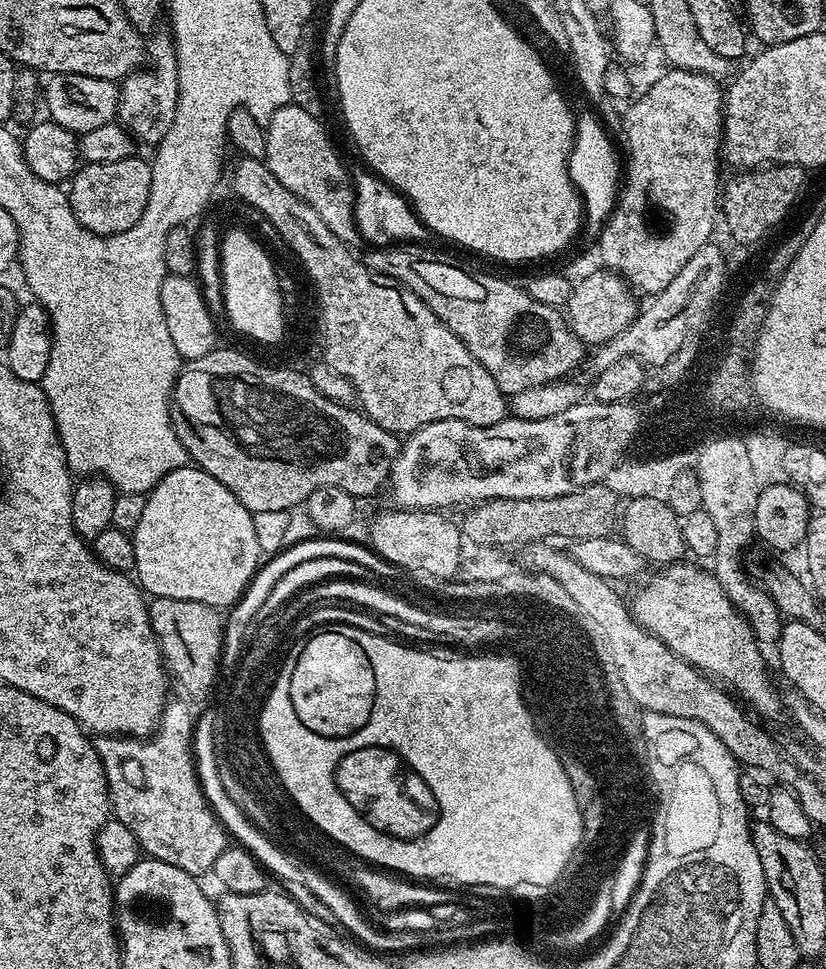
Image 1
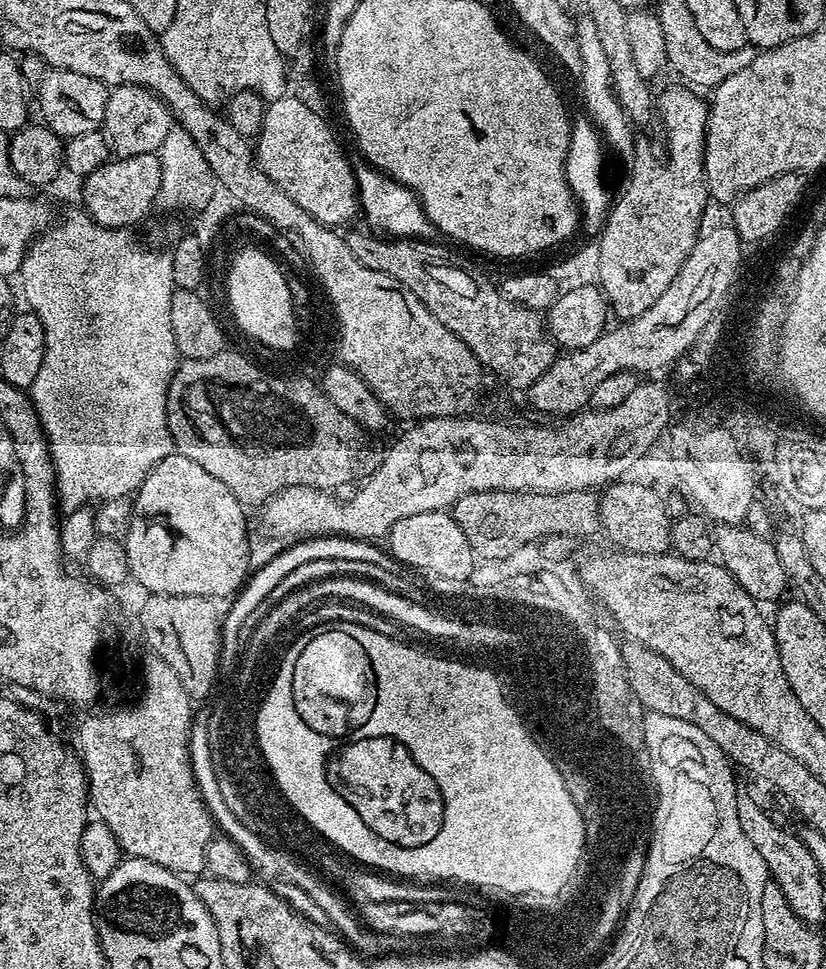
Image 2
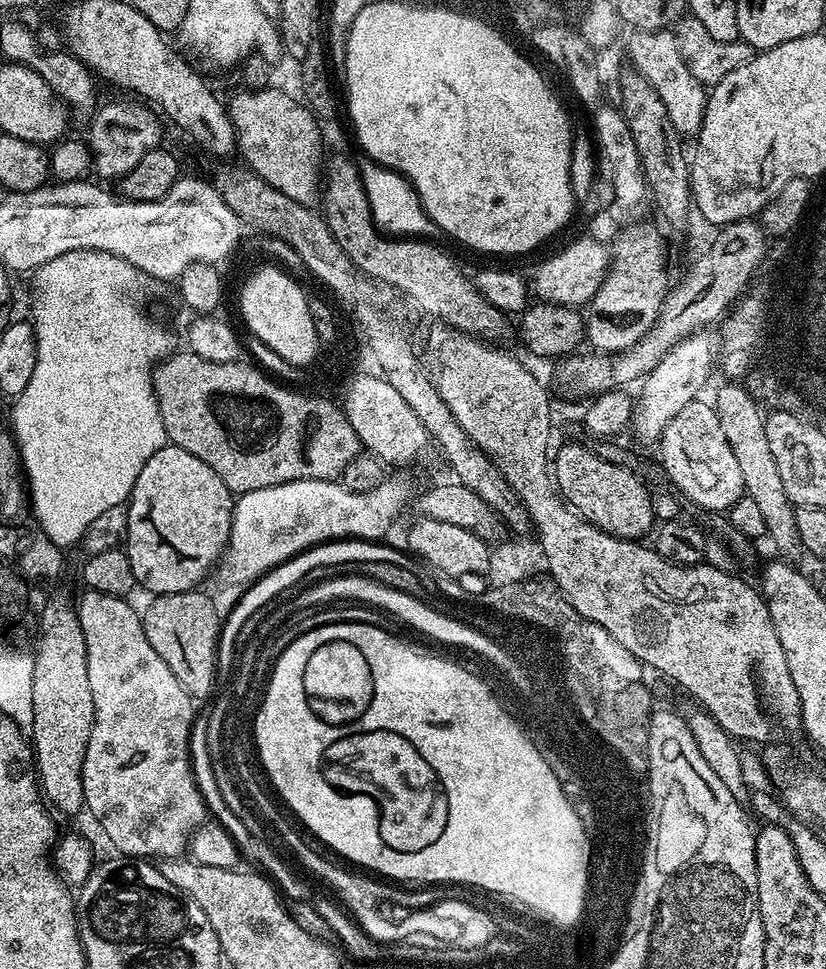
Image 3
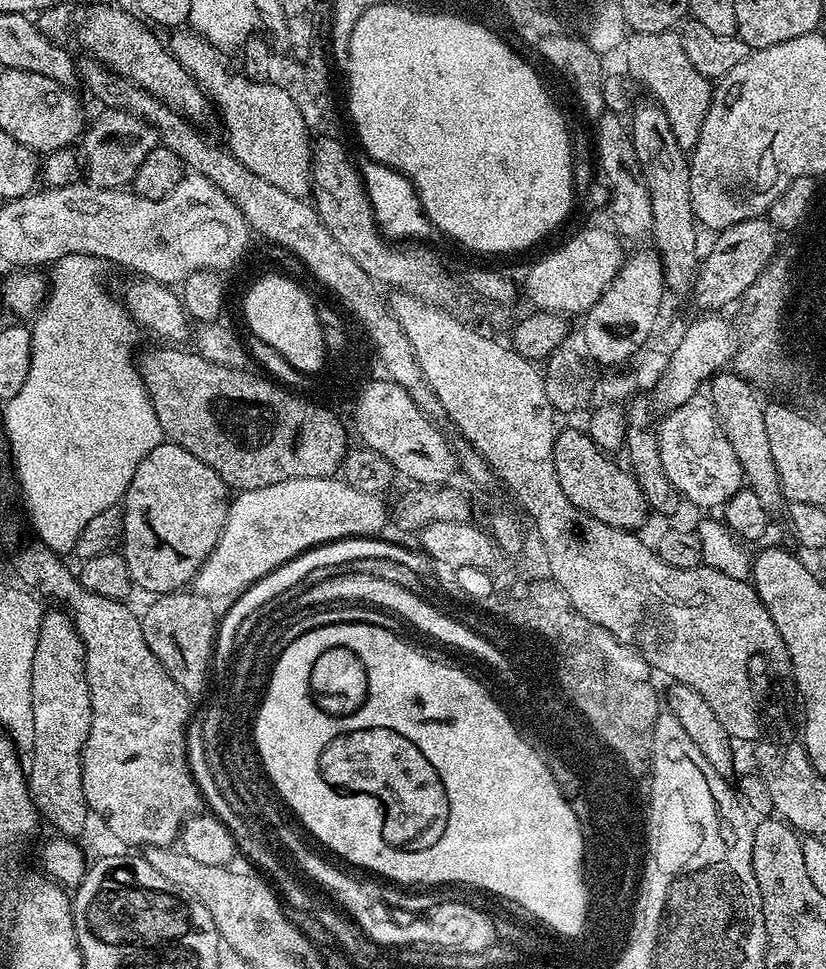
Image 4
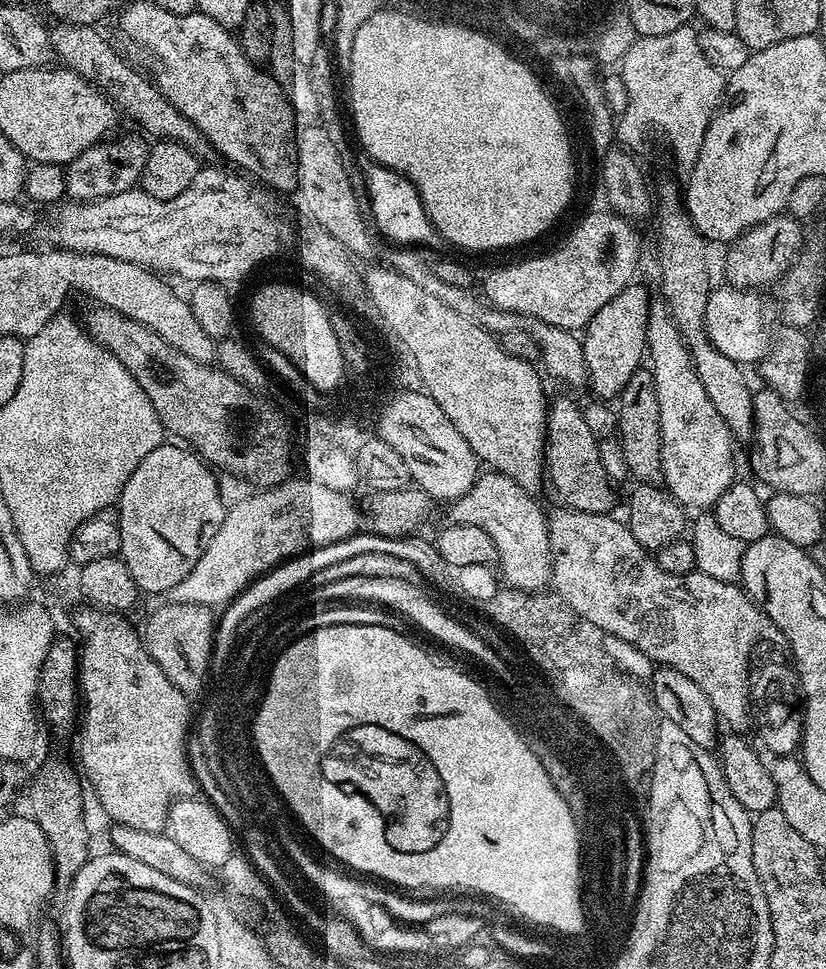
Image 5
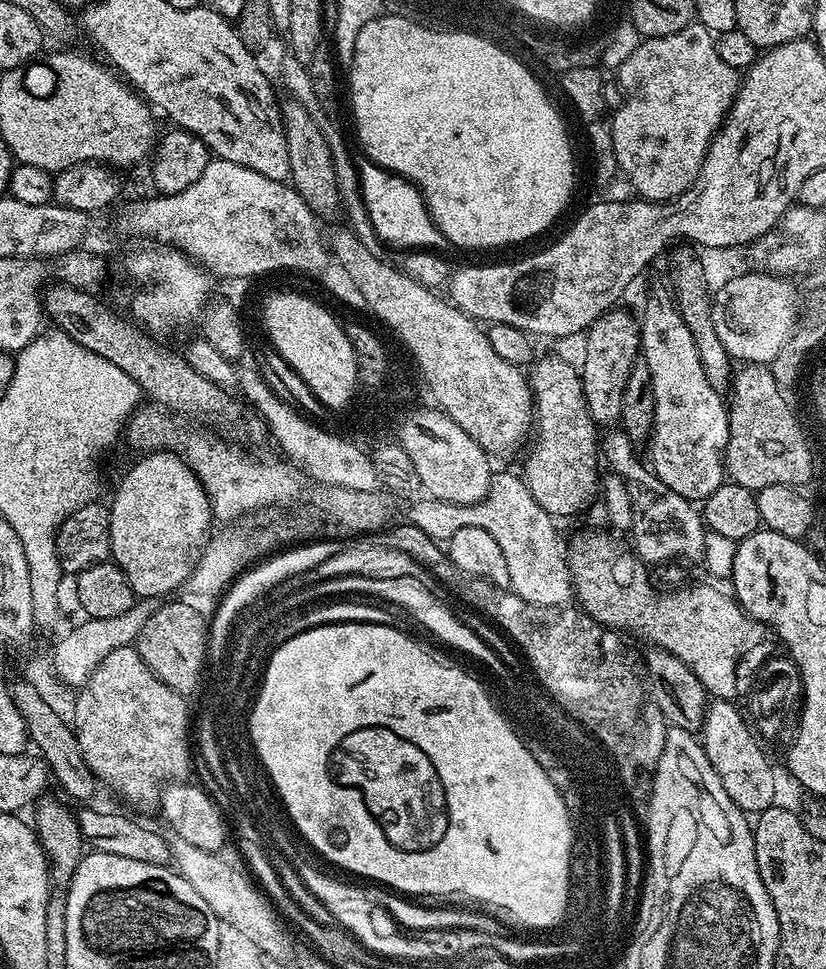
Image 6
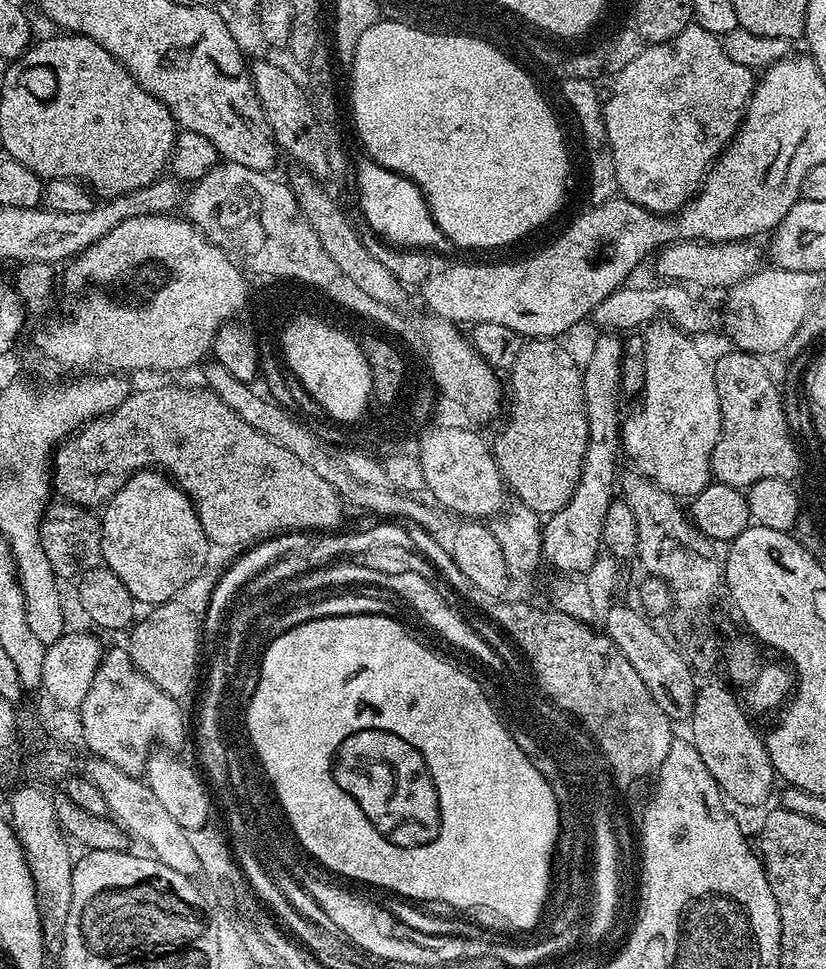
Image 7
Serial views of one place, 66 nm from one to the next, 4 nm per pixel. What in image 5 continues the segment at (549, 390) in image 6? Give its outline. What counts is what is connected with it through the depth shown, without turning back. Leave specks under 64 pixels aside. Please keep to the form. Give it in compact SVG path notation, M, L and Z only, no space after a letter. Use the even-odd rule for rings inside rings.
M560 396L551 401L548 409L546 433L546 480L556 491L561 505L577 508L579 512L611 513L614 485L608 480L606 470L600 464L598 441L581 416L581 405Z

